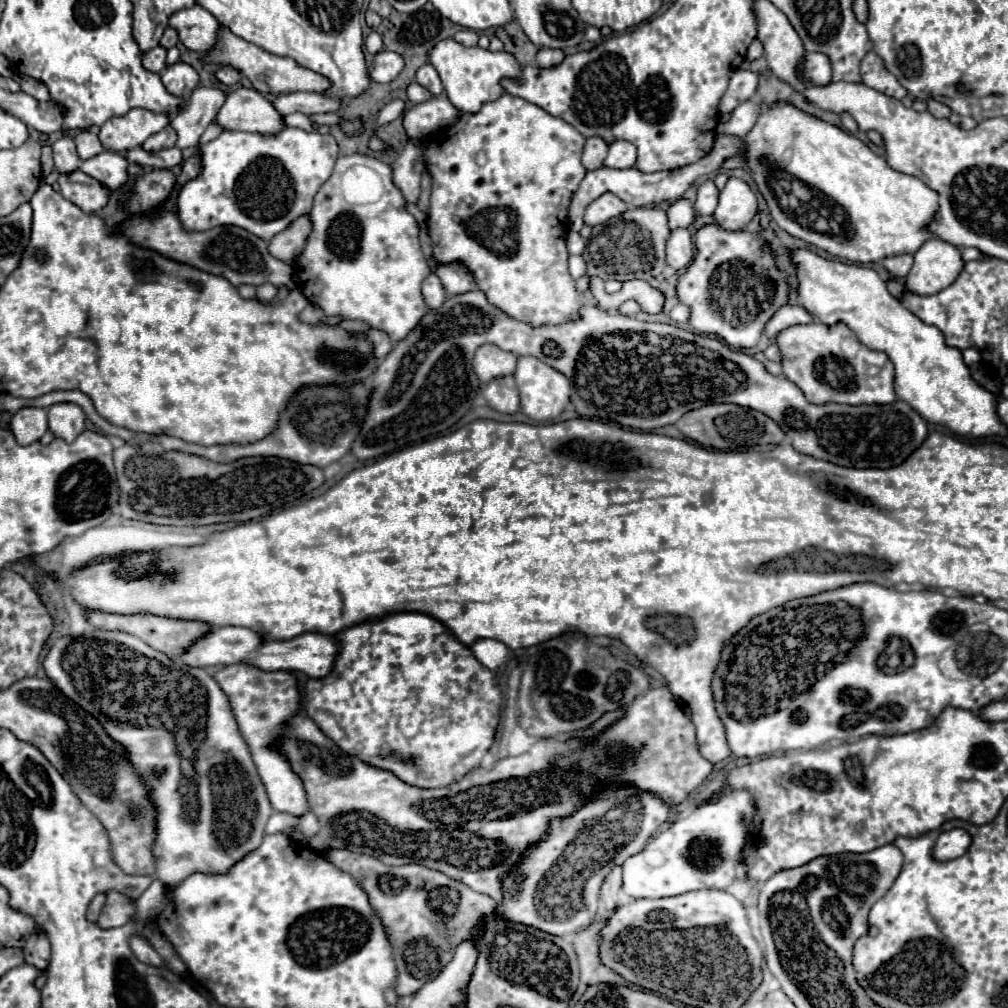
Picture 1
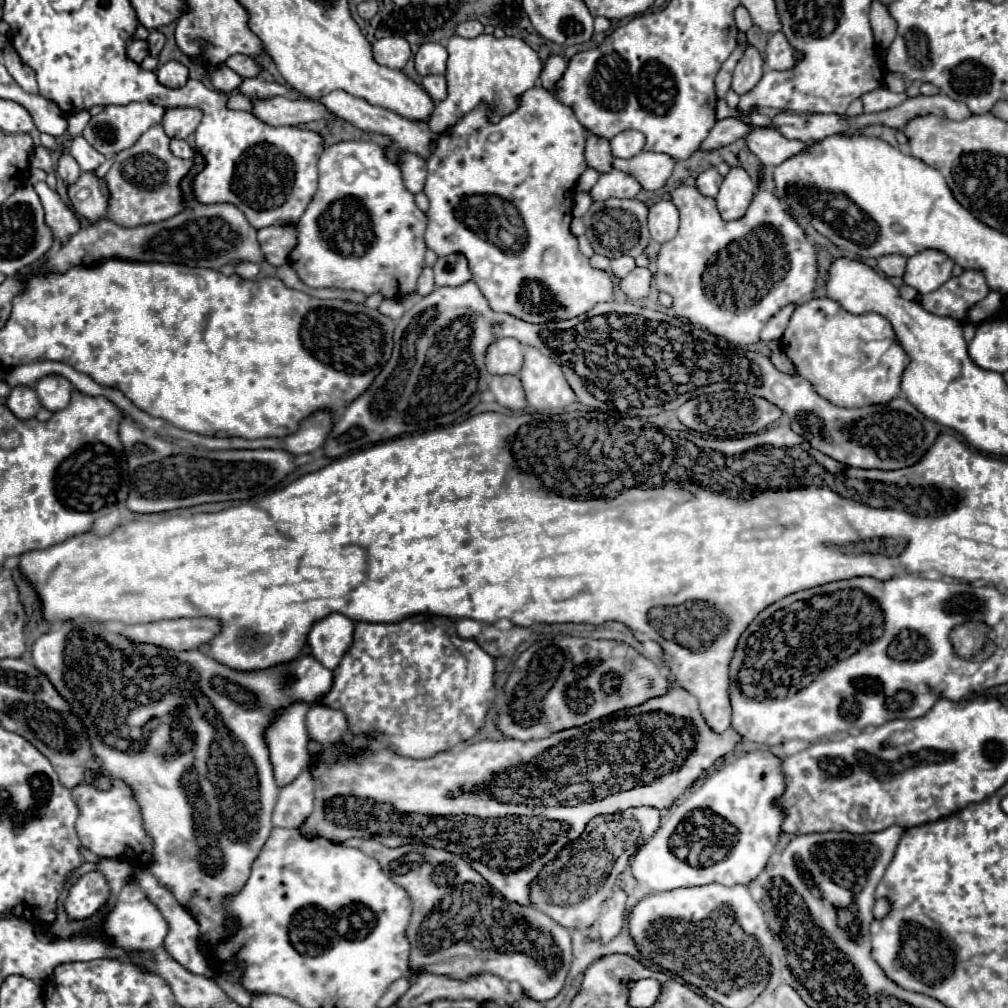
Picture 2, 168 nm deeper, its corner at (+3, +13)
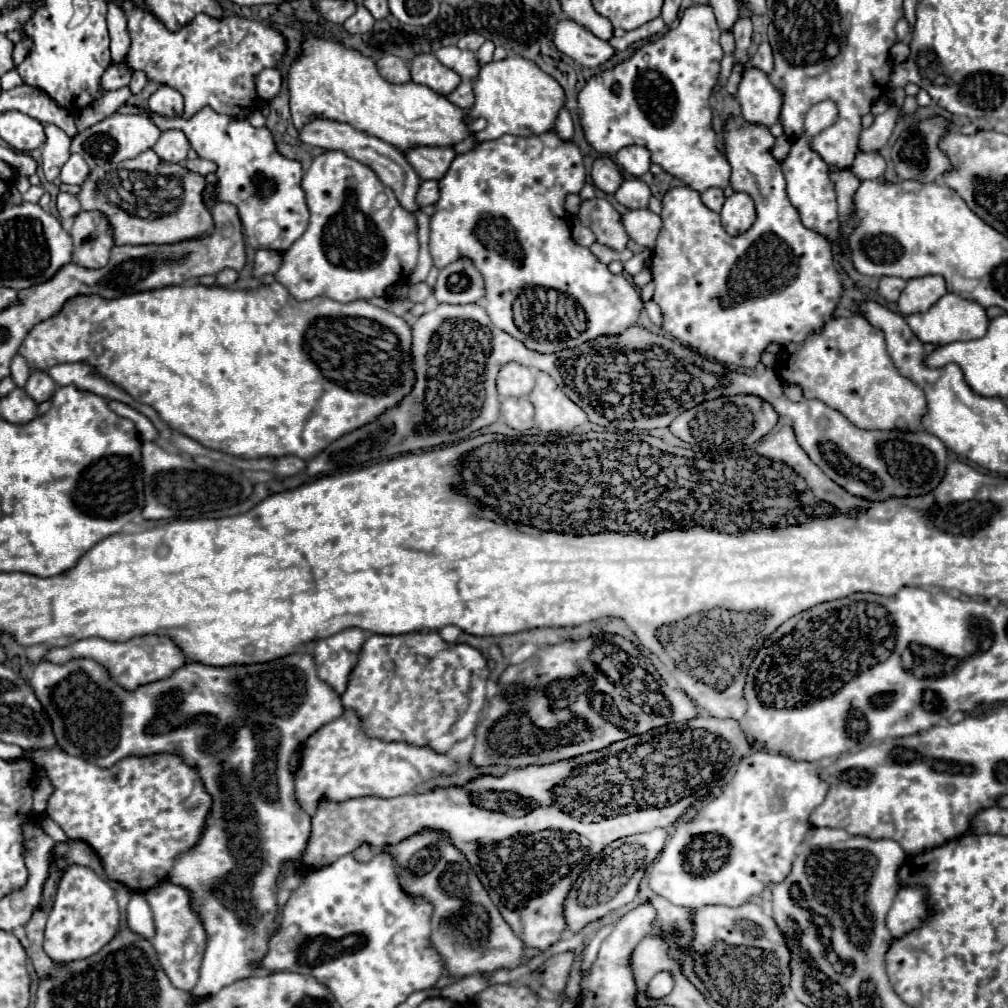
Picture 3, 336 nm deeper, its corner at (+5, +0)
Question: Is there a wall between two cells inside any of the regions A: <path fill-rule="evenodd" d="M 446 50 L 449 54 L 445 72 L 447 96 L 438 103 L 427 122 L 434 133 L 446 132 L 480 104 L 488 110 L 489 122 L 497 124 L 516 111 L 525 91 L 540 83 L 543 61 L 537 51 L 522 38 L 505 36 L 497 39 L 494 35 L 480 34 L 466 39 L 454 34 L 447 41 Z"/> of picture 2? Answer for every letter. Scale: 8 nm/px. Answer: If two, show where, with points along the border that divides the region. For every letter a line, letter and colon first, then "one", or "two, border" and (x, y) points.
A: one

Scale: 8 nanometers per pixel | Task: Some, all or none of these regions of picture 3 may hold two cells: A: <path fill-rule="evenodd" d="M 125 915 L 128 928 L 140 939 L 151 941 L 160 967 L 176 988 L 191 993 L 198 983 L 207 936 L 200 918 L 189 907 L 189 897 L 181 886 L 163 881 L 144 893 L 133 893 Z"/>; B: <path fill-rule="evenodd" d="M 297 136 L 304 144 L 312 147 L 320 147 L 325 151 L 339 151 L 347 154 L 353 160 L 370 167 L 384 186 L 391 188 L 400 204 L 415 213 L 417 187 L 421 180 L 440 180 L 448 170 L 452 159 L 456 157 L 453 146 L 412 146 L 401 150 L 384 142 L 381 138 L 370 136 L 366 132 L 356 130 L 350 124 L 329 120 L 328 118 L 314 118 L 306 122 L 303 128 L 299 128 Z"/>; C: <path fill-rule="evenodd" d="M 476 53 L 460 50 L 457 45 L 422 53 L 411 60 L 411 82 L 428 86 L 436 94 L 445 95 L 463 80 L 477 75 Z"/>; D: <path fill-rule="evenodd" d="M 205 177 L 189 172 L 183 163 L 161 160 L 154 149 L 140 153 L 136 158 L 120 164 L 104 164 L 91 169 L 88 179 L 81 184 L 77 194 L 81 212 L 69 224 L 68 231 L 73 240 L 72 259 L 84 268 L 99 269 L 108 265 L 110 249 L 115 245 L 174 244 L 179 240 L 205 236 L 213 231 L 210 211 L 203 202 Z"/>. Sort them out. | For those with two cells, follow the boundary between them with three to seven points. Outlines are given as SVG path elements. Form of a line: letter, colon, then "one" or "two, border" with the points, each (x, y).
A: two, border (143, 893), (155, 928), (155, 933), (151, 940)
B: two, border (401, 151), (407, 163), (421, 179)
C: two, border (433, 53), (444, 65), (450, 67), (461, 78)
D: two, border (81, 210), (99, 210), (107, 218), (115, 244)

